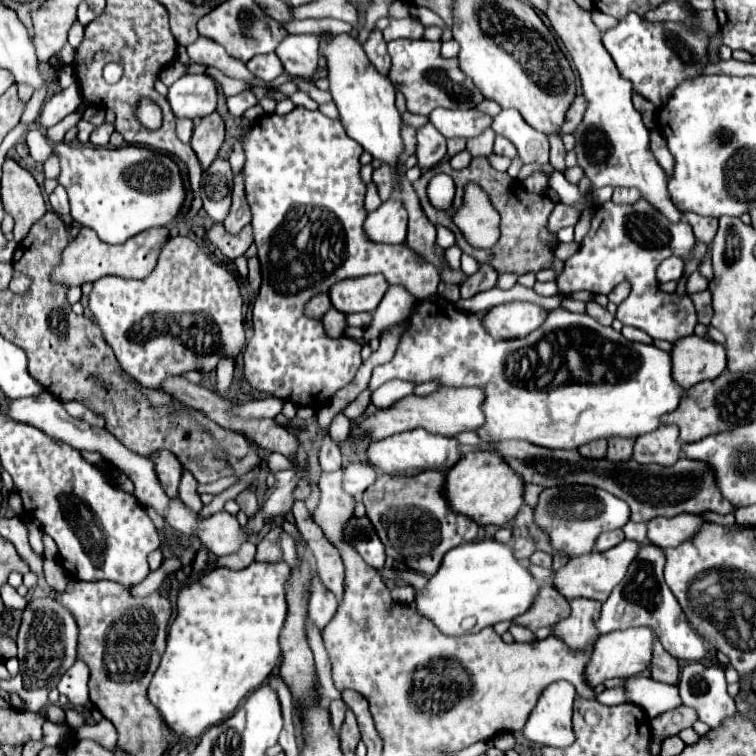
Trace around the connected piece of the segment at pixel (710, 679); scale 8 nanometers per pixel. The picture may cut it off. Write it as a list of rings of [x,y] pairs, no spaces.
[[[687,663],[681,669],[679,677],[679,691],[685,705],[695,707],[699,713],[699,719],[709,725],[709,729],[719,729],[725,719],[735,715],[735,703],[727,693],[725,673],[717,665],[703,665],[703,663]]]

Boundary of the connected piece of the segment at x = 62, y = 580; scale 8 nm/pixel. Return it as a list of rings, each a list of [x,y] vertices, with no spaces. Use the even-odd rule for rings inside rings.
[[[45,561],[45,579],[51,585],[53,591],[65,591],[69,583],[69,575],[63,571],[63,567],[55,561]]]

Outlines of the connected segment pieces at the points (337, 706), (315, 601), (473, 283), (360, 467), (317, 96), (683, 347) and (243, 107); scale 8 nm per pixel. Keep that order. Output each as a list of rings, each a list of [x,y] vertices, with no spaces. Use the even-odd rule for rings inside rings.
[[[335,699],[335,701],[331,701],[329,711],[331,711],[331,723],[333,723],[333,729],[339,731],[341,725],[343,725],[345,713],[347,713],[347,705],[345,705],[341,699]]]
[[[315,575],[313,585],[311,585],[311,601],[309,601],[309,619],[317,625],[317,629],[323,629],[335,615],[337,611],[337,599],[327,591],[319,577]]]
[[[479,263],[479,271],[467,277],[467,281],[461,285],[461,297],[469,299],[481,291],[487,291],[495,287],[495,281],[497,281],[497,271],[487,263]]]
[[[351,463],[343,469],[343,489],[353,497],[361,497],[363,491],[375,483],[375,477],[377,473],[371,465]]]
[[[293,78],[292,81],[298,86],[300,91],[308,94],[319,105],[332,100],[332,96],[329,91],[323,91],[318,89],[314,83],[305,82],[304,80],[297,78]]]
[[[689,335],[673,343],[671,363],[675,383],[689,389],[695,383],[719,377],[727,367],[727,353],[719,343],[707,337]]]
[[[243,91],[243,93],[227,99],[229,113],[235,115],[235,117],[243,117],[243,113],[245,113],[249,107],[253,107],[253,105],[257,105],[257,97],[255,97],[251,91]]]

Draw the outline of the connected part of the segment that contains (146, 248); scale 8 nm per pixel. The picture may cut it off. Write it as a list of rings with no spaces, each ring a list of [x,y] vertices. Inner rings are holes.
[[[81,227],[79,235],[75,239],[71,239],[69,245],[65,247],[61,265],[55,267],[51,277],[53,277],[55,283],[67,283],[69,287],[83,285],[87,281],[97,281],[105,275],[145,279],[153,271],[153,267],[159,259],[159,251],[163,249],[163,243],[167,239],[169,239],[169,229],[167,227],[157,227],[157,229],[141,231],[139,235],[131,237],[127,243],[107,245],[95,235],[95,231],[91,231],[89,227]]]

